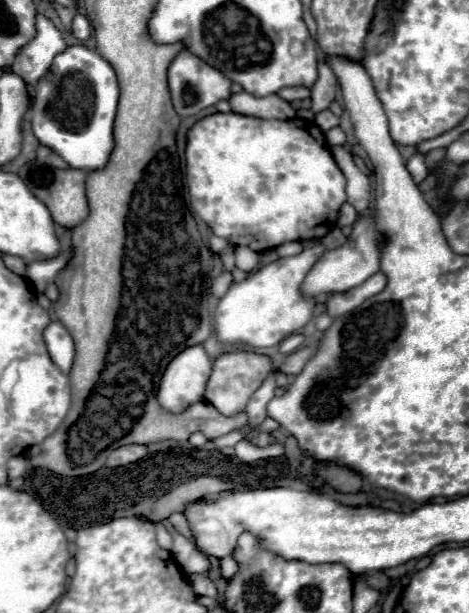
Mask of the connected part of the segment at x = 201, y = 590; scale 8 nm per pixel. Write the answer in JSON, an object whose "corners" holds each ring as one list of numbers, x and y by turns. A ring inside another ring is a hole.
{"corners":[[193,573,193,575,187,575,189,577,189,583,193,585,195,593,197,595,209,595,209,597,217,597,217,589,213,585,213,581,207,577,207,575,199,575,199,573]]}

